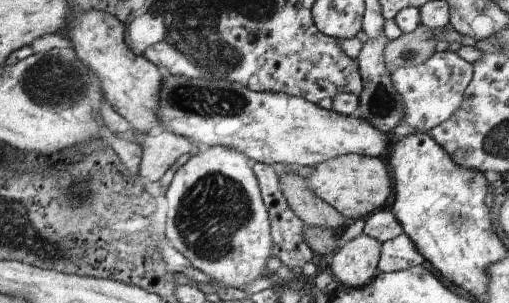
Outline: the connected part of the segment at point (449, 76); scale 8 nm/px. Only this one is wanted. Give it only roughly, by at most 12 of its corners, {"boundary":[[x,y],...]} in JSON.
{"boundary":[[449,50],[400,68],[406,122],[430,133],[450,119],[471,79]]}

